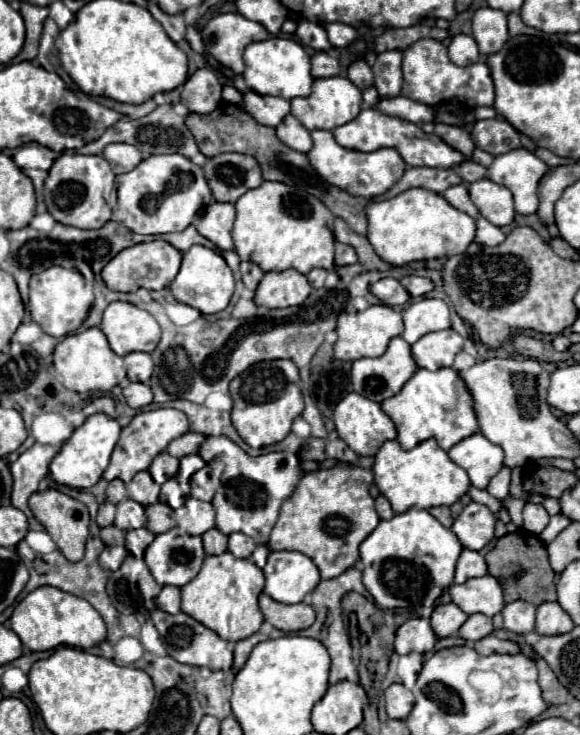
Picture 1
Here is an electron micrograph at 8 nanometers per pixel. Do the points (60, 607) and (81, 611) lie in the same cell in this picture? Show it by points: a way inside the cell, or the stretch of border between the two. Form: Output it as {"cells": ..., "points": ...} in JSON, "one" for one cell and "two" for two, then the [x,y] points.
{"cells":"one","points":[[78,607]]}

